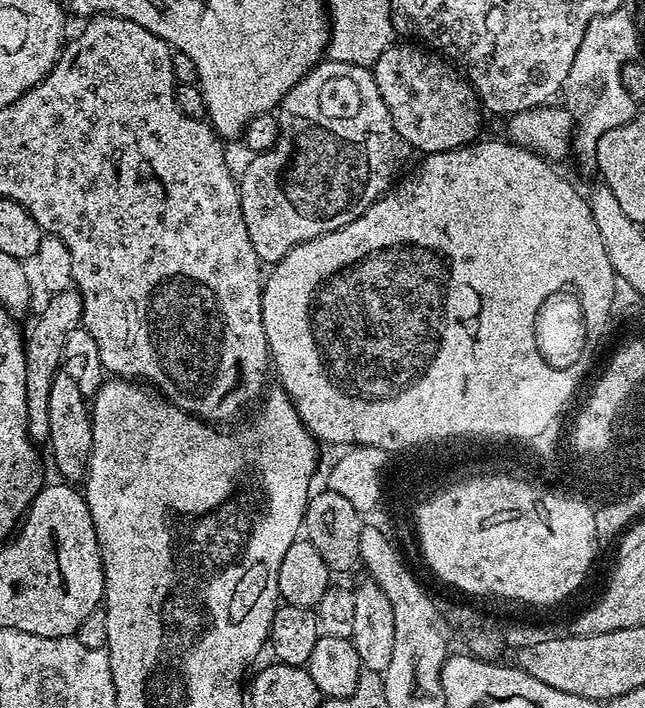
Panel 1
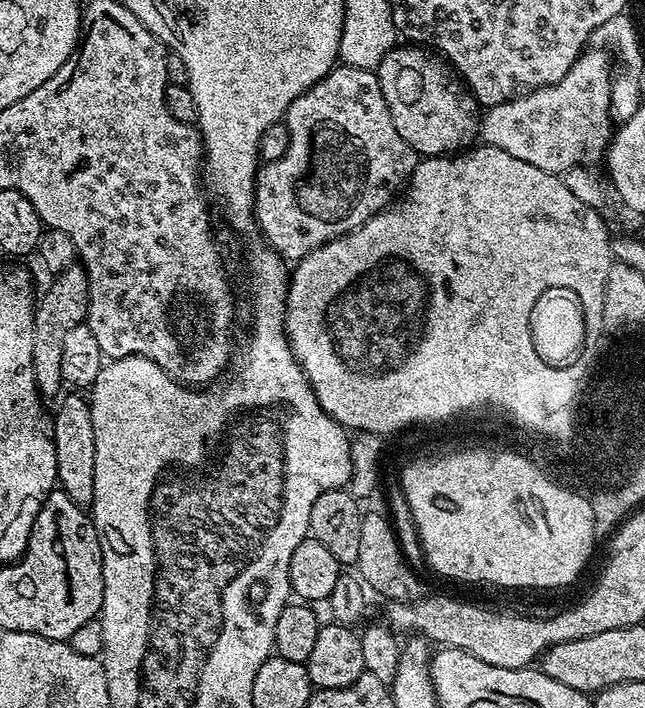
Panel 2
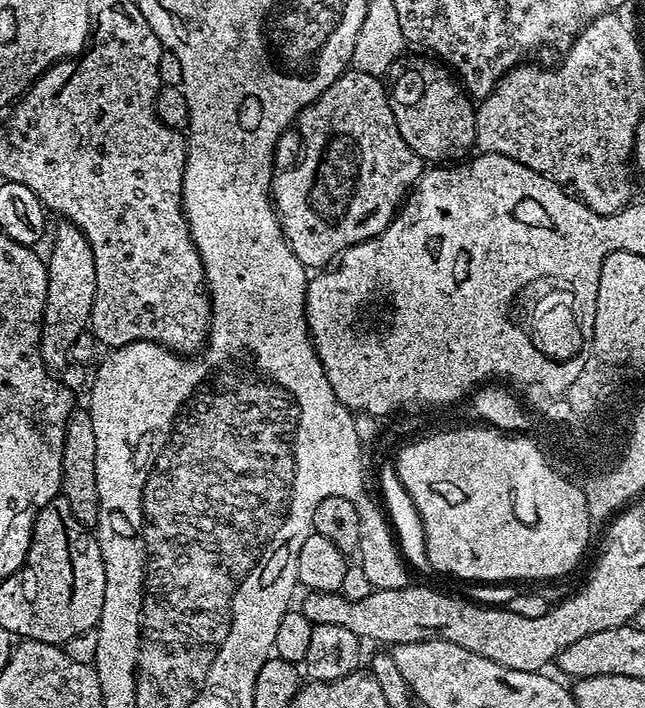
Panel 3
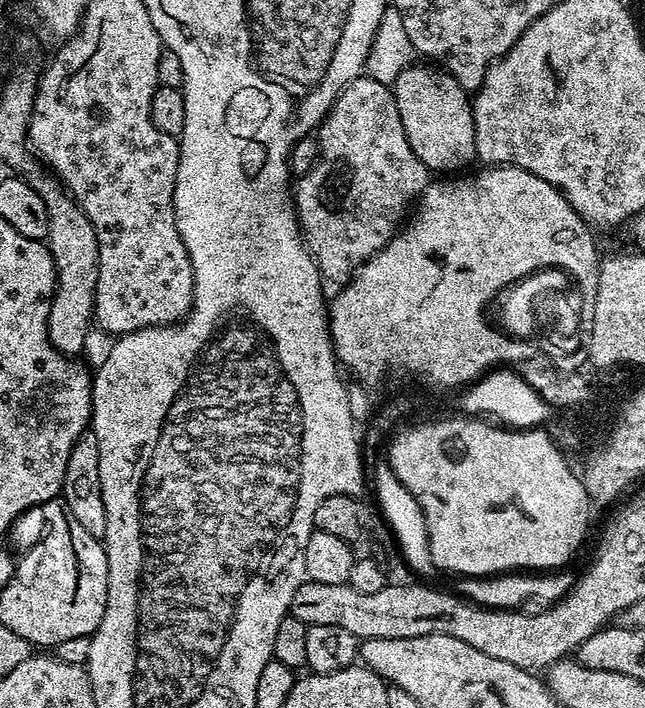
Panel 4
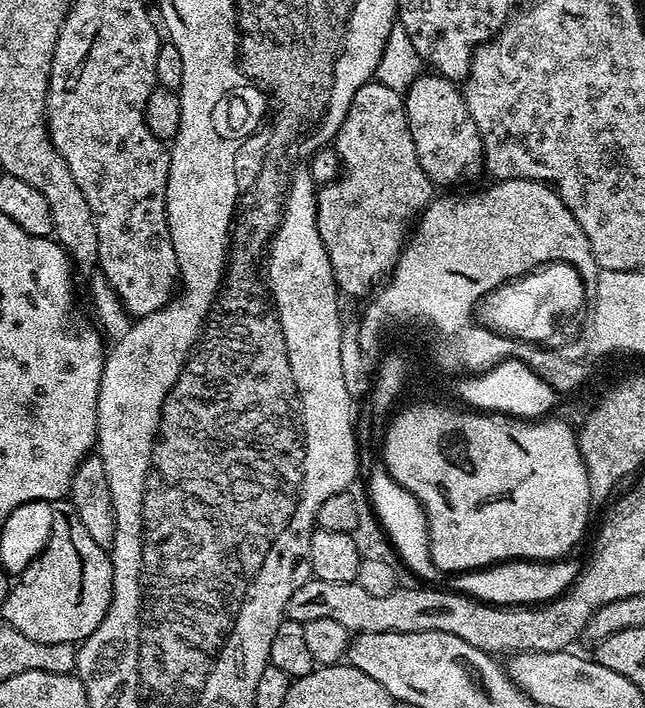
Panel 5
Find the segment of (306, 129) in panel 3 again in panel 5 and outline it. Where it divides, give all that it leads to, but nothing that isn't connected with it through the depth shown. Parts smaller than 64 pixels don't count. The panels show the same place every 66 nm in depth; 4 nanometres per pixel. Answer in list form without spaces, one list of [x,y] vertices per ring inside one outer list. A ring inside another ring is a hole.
[[[375,82],[363,84],[358,94],[354,94],[350,110],[346,110],[334,147],[340,155],[342,173],[335,184],[325,184],[317,191],[316,225],[330,258],[337,289],[345,297],[367,297],[395,268],[414,221],[434,198],[434,185],[426,170],[422,170],[422,162],[418,162],[418,150],[414,150],[414,138],[410,138],[404,96],[390,90],[390,86]]]

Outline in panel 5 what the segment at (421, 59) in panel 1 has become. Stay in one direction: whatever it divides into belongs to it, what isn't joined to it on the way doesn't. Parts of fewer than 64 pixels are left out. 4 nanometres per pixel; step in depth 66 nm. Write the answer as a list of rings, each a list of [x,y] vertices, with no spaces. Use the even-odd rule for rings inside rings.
[[[422,74],[408,87],[404,109],[410,126],[410,138],[414,138],[414,150],[418,150],[418,162],[422,162],[422,170],[426,170],[433,185],[464,184],[484,172],[484,147],[478,126],[474,126],[474,118],[470,118],[463,91],[453,81],[439,74]]]

